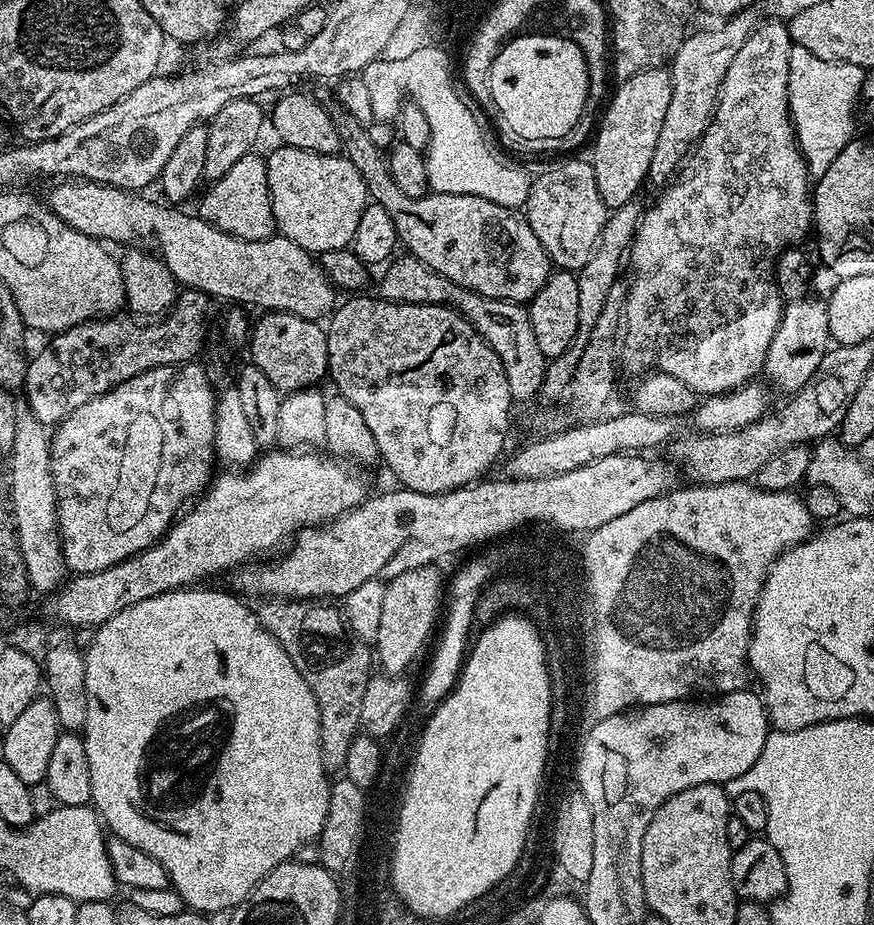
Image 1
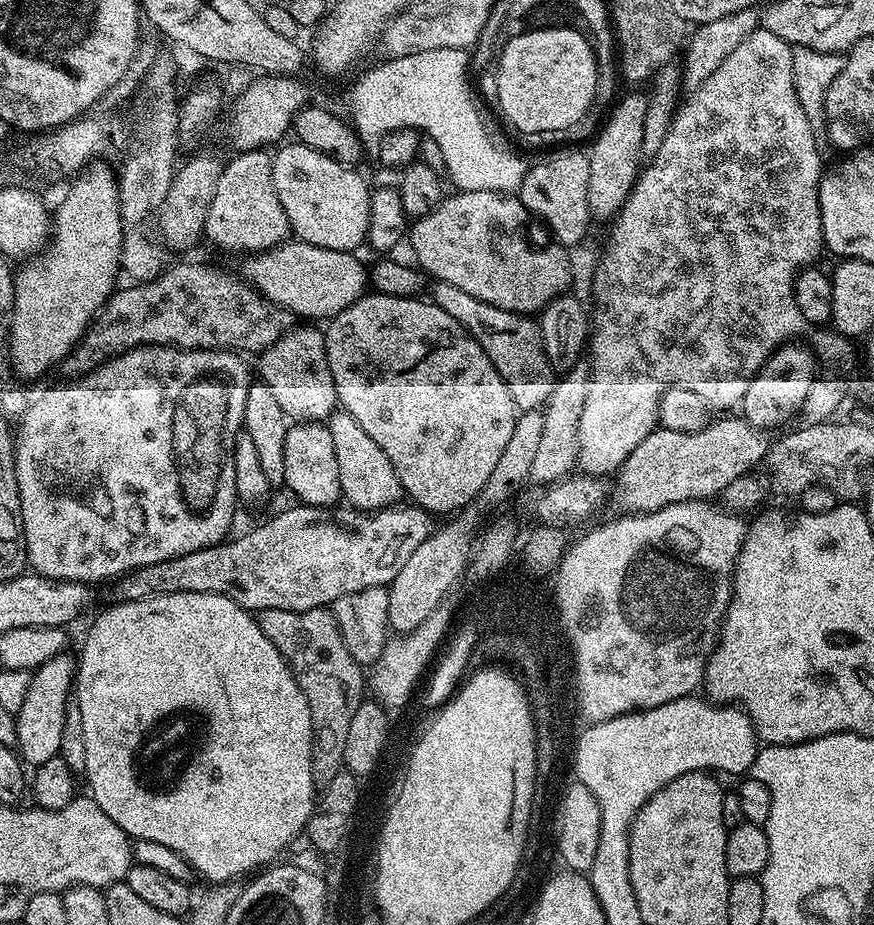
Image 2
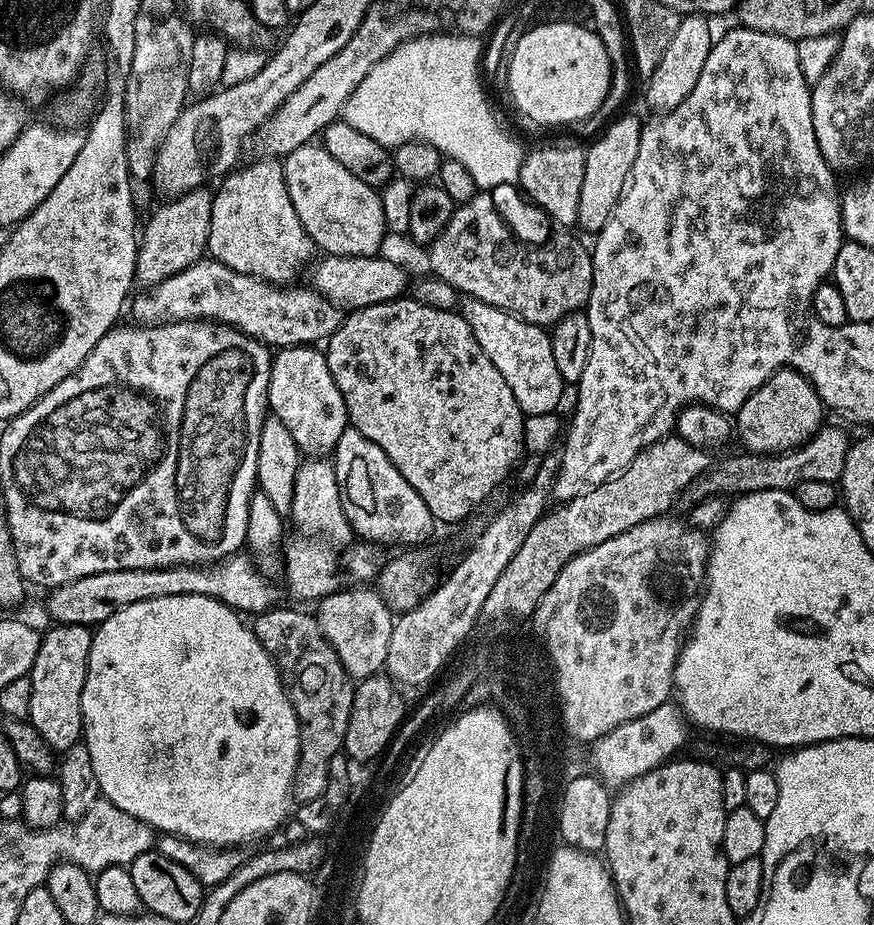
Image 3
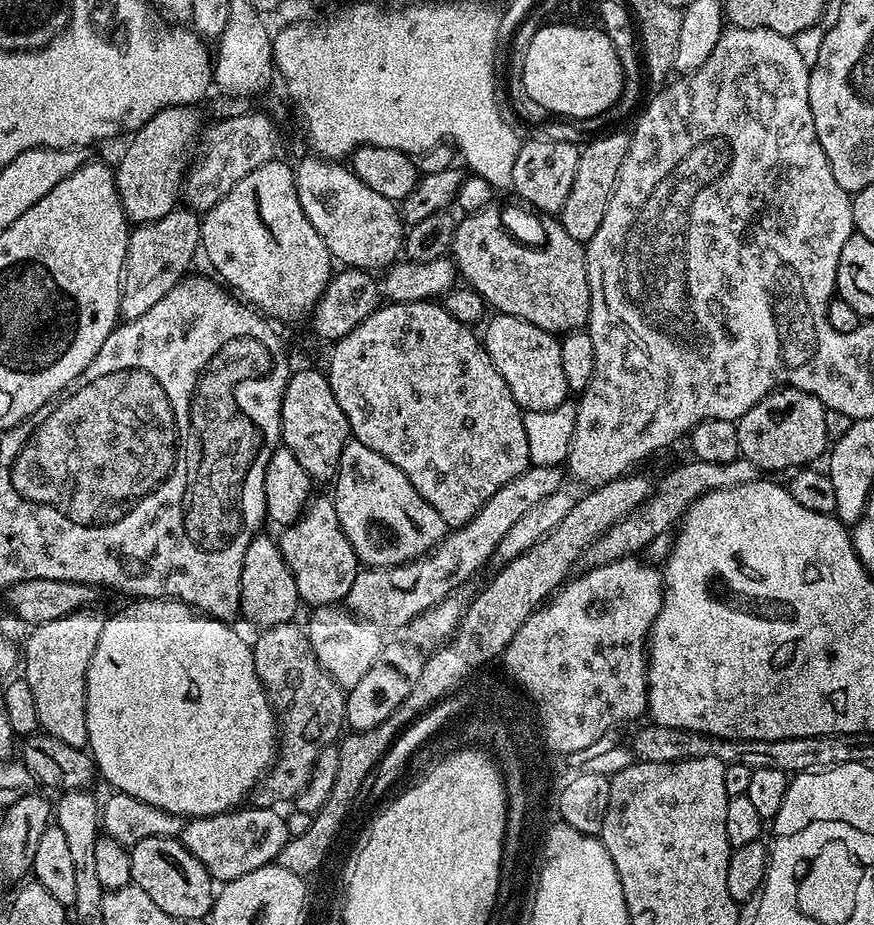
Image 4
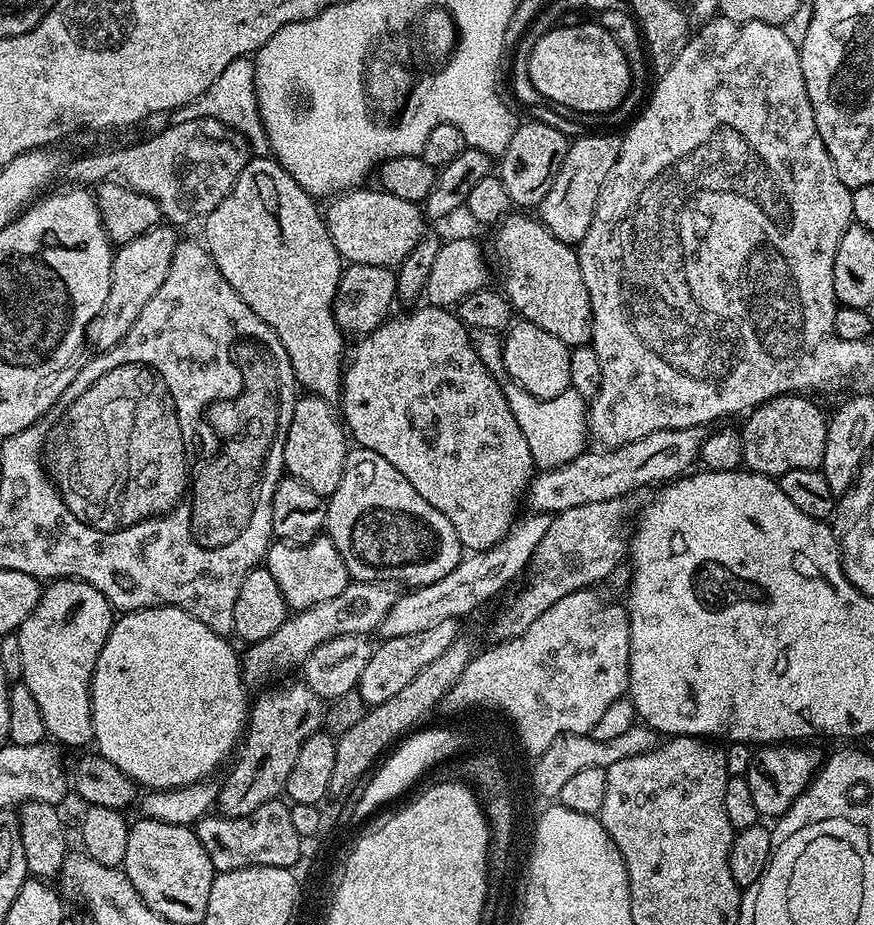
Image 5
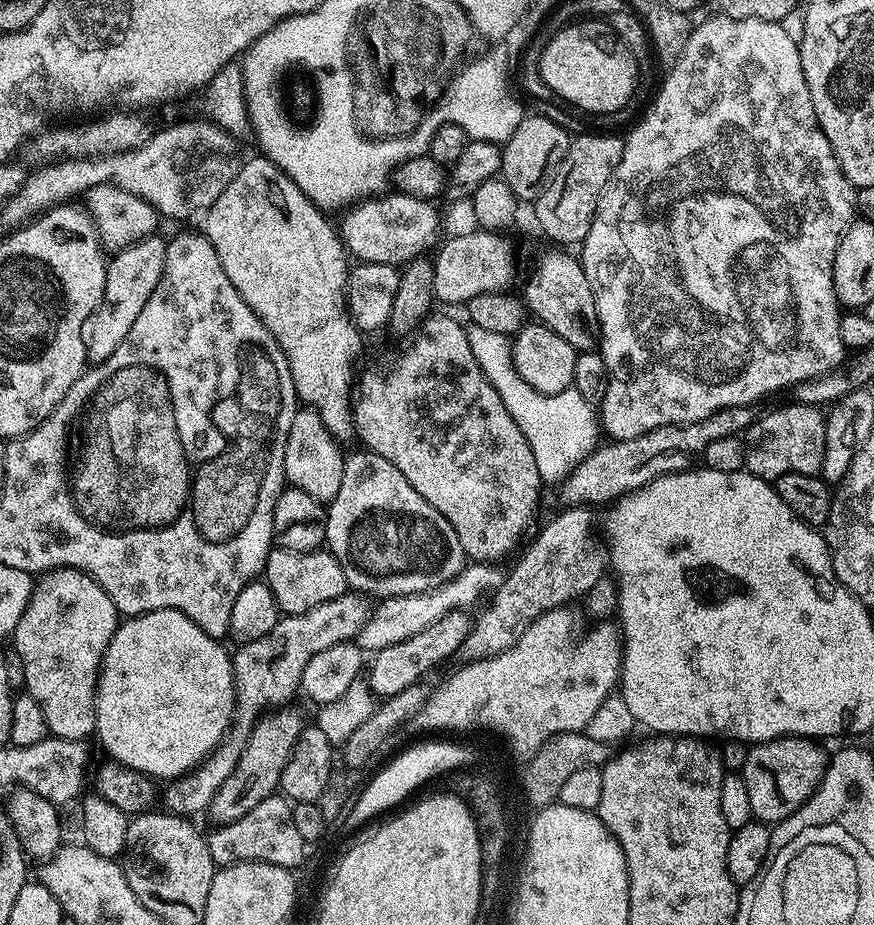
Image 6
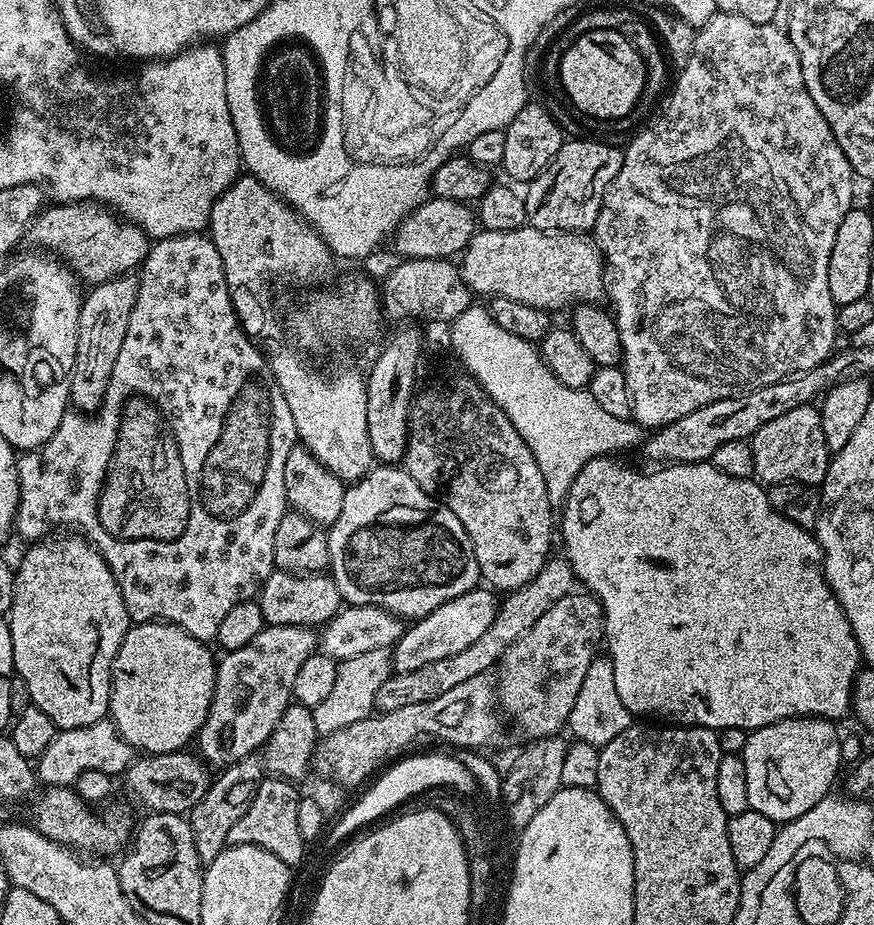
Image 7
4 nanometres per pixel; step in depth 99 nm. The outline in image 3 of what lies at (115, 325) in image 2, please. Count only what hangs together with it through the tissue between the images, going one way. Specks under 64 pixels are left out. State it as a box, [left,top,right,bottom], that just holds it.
[130,258,345,349]

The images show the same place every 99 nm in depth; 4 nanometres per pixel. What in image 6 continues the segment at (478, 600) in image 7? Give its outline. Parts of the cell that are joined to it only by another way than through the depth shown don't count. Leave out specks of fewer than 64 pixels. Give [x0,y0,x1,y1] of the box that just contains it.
[366,610,473,698]

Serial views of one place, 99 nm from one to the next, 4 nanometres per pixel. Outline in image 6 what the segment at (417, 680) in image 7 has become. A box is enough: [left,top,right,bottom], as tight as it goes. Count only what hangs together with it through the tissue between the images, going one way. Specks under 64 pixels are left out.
[458,506,606,662]

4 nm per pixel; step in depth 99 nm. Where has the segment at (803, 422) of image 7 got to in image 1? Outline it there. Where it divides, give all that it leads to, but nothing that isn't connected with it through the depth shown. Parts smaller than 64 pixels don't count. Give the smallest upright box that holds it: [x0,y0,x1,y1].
[763,299,830,394]

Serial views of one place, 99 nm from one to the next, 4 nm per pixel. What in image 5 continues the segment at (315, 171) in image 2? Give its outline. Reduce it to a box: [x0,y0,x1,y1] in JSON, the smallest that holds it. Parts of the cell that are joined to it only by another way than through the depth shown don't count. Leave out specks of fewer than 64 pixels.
[323,190,426,269]

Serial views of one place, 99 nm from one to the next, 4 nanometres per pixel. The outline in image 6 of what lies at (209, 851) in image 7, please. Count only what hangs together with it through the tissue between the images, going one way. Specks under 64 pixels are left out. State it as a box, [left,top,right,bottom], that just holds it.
[206,706,306,825]

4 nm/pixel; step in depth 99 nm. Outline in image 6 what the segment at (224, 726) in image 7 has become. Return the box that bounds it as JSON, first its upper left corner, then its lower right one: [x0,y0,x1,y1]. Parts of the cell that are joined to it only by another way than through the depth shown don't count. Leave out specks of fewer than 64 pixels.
[163,590,369,818]

